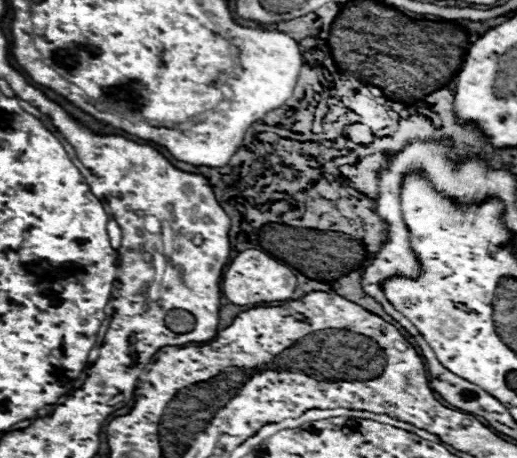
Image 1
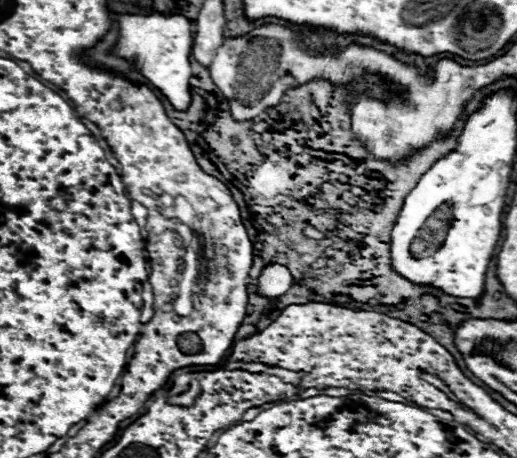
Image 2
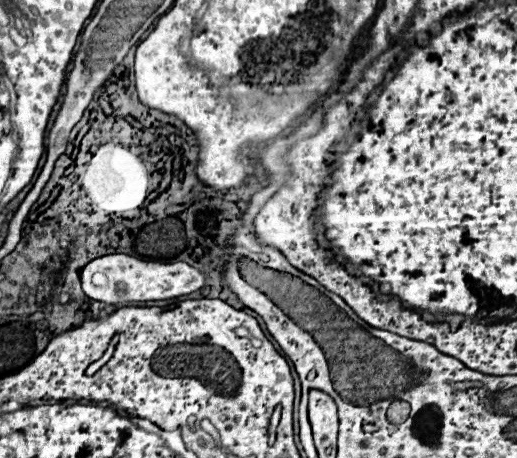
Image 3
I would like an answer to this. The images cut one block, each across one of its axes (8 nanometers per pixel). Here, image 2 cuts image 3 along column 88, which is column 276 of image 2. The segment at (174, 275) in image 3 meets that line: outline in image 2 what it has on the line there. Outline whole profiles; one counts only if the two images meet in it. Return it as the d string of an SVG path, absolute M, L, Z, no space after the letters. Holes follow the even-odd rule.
M282 264L264 266L256 280L258 294L264 298L278 298L278 296L286 294L290 290L290 286L292 286L292 274Z

